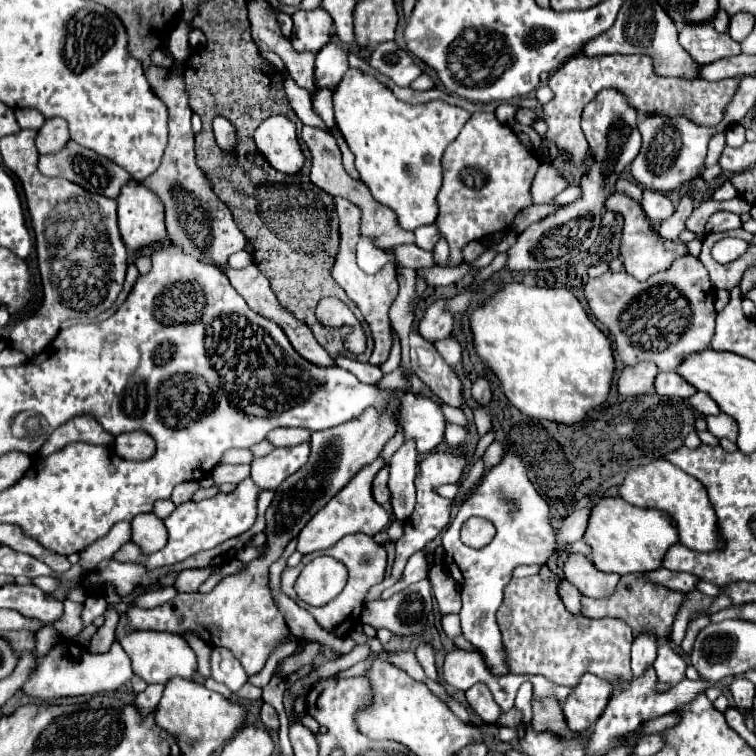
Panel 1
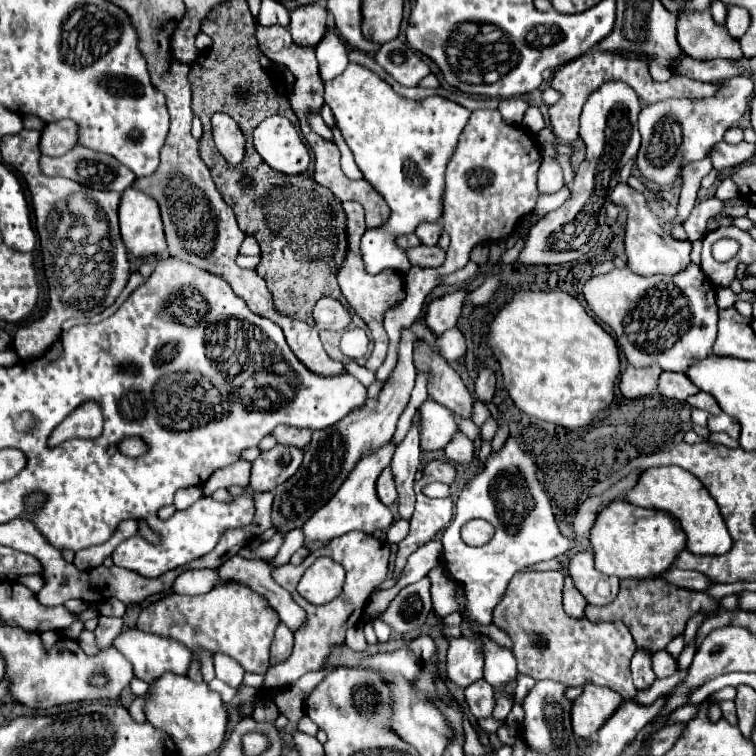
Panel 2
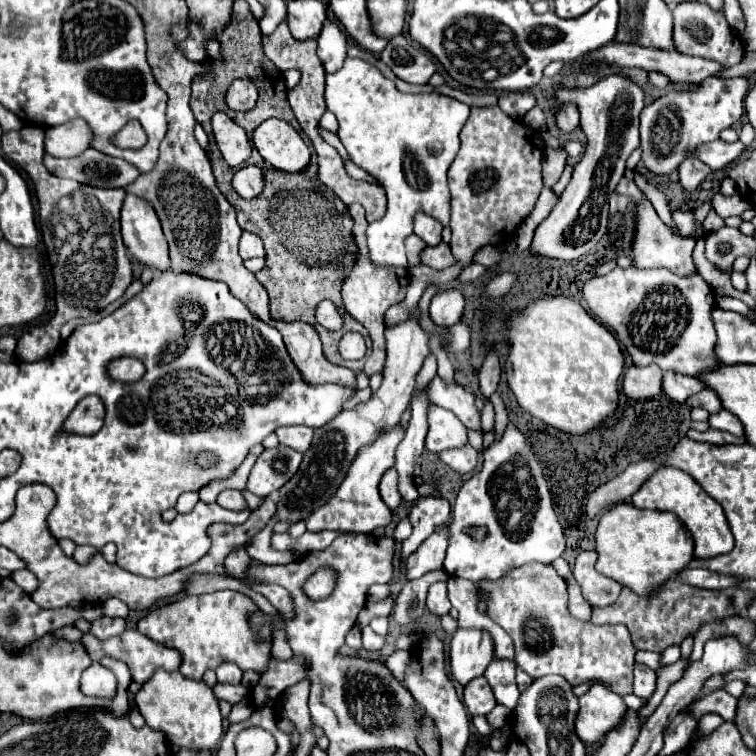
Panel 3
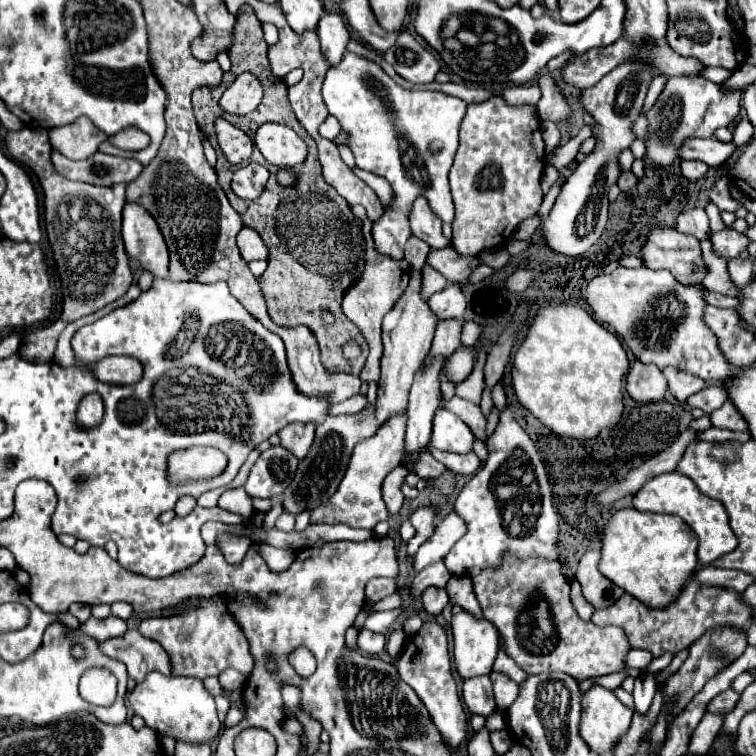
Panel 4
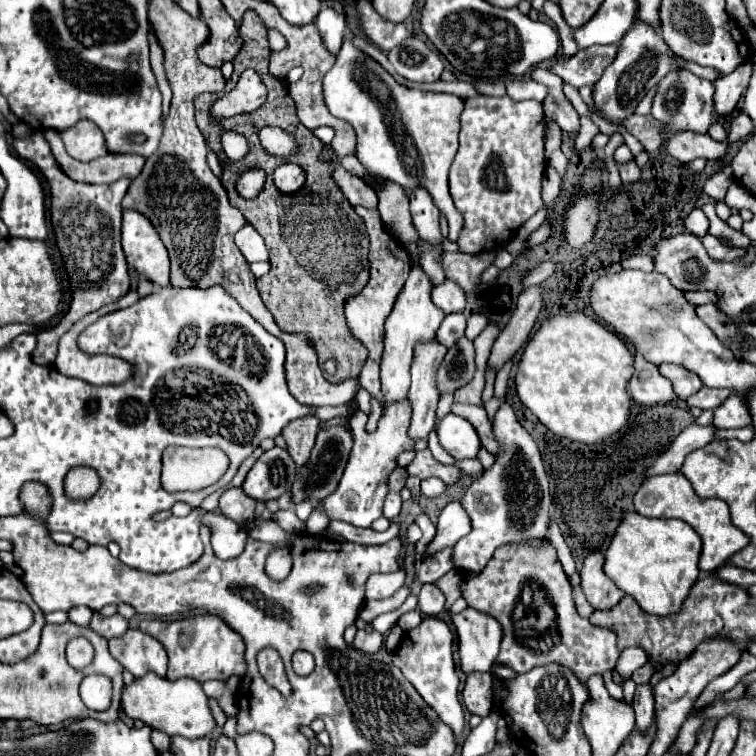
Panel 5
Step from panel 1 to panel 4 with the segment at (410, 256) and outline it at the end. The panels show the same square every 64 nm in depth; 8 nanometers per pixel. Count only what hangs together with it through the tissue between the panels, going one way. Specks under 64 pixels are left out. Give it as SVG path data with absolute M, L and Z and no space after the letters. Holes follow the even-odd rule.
M454 248L444 250L430 250L428 264L434 266L438 272L442 272L444 278L448 278L454 284L466 284L472 270L478 268L482 262L478 256L462 256Z

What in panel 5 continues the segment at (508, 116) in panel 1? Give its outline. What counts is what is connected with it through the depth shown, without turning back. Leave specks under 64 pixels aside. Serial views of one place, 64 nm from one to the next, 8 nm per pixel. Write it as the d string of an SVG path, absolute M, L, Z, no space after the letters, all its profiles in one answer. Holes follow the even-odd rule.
M522 78L522 80L514 80L508 86L508 96L512 100L538 100L542 102L548 96L548 86L542 86L540 82L534 82L530 78Z

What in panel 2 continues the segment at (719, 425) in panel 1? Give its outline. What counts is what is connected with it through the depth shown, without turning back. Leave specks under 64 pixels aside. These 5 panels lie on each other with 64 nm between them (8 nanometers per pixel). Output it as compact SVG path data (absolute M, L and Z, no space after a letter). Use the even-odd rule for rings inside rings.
M720 412L718 416L710 416L708 418L708 428L712 432L726 432L730 434L732 438L738 438L740 436L740 426L738 426L738 420L728 416L726 412Z

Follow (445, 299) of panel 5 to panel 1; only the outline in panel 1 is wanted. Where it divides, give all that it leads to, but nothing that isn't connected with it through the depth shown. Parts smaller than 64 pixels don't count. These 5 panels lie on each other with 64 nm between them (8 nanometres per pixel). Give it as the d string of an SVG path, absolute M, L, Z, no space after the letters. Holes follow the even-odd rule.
M438 300L434 302L424 318L420 320L418 328L420 328L420 334L426 336L426 340L430 342L436 342L436 340L442 340L446 338L450 332L452 332L452 326L454 326L454 316L448 312L446 308L448 300Z

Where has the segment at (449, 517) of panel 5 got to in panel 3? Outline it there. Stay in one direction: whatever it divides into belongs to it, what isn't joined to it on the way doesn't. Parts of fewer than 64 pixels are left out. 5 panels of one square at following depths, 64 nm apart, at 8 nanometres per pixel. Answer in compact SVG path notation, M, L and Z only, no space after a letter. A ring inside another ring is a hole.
M444 526L442 530L434 532L424 544L420 544L420 548L406 560L406 578L414 580L430 570L442 568L444 554L448 548L448 538L450 538L450 528Z

